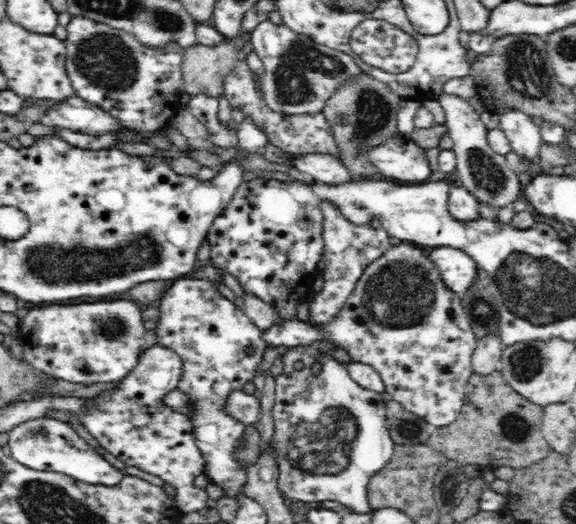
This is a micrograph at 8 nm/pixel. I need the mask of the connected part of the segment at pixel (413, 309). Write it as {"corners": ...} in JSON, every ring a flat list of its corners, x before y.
{"corners":[[401,242,391,246,362,271,354,291,346,299,345,306,329,323,314,326,303,320,286,320,263,331,263,339,268,347,310,347,314,341,329,339,339,349,344,350,352,363,370,365,382,379,384,391,400,403,404,410,420,417,431,429,450,425,459,418,465,405,466,385,473,372,472,357,477,340,472,329,470,316,461,302,461,295,450,291,443,283,441,275,429,258,429,249]]}

